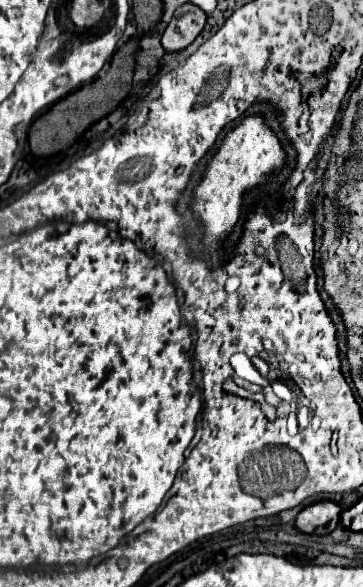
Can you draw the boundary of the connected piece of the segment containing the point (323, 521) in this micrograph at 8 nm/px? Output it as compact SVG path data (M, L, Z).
M323 500L303 508L295 518L295 528L305 534L325 536L339 526L339 514L341 514L341 508L335 502Z

